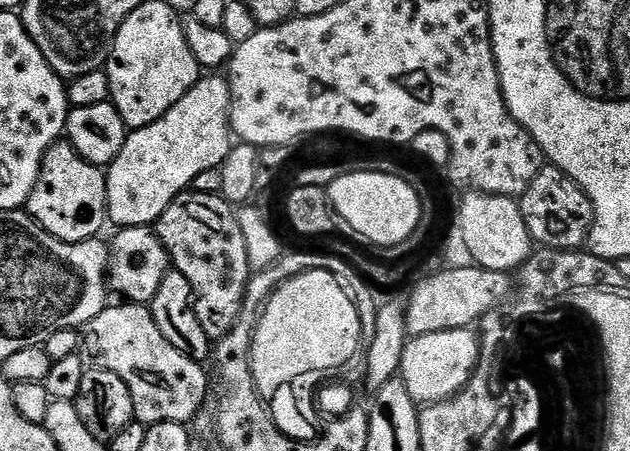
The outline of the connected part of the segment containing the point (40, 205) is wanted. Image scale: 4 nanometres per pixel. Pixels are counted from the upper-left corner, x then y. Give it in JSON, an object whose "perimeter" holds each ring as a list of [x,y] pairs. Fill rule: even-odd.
{"perimeter":[[[59,140],[50,147],[42,160],[30,200],[29,217],[52,237],[64,242],[87,242],[101,235],[102,225],[107,225],[106,175],[91,162],[85,162],[70,145]]]}

